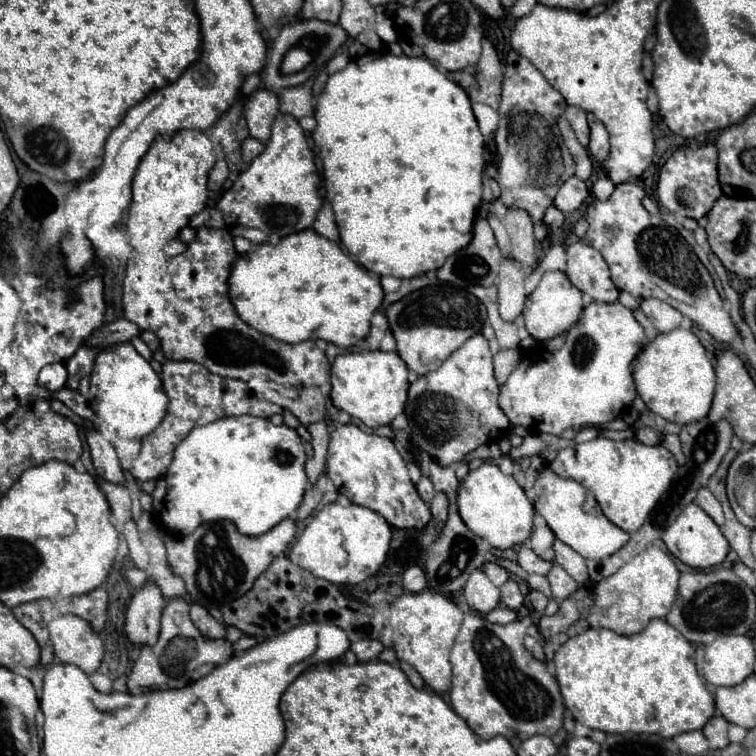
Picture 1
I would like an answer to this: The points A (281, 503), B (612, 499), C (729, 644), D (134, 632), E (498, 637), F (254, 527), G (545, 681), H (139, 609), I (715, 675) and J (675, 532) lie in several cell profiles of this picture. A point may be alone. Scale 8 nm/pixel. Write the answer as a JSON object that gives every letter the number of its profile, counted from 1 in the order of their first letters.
{"A":1,"B":2,"C":3,"D":4,"E":5,"F":1,"G":5,"H":4,"I":3,"J":6}

